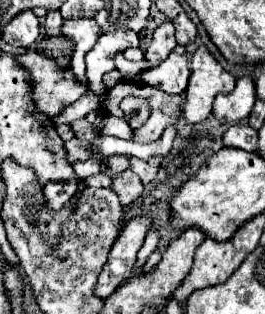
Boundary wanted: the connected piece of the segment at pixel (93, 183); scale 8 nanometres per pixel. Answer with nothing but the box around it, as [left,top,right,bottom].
[85,174,111,188]

